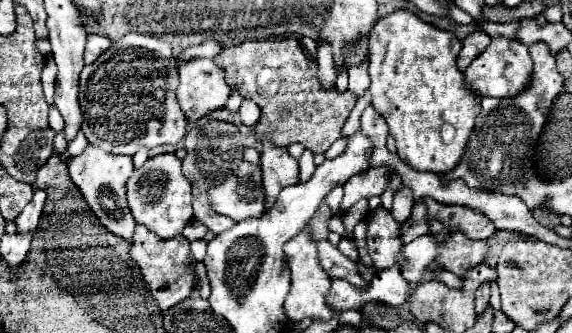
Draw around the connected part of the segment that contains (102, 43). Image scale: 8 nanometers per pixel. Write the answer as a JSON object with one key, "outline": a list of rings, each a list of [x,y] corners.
{"outline":[[[88,35],[88,43],[86,43],[86,51],[84,51],[84,63],[86,65],[94,63],[108,47],[110,47],[110,39],[108,37]]]}

